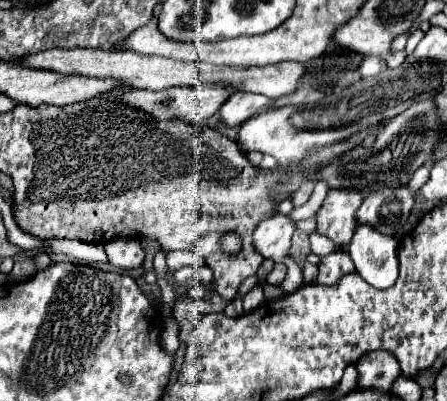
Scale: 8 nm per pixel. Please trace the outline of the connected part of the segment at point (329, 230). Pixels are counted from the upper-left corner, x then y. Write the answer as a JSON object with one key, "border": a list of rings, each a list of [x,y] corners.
{"border":[[[330,189],[316,213],[316,231],[336,245],[348,245],[358,221],[354,221],[364,195],[358,189]]]}

